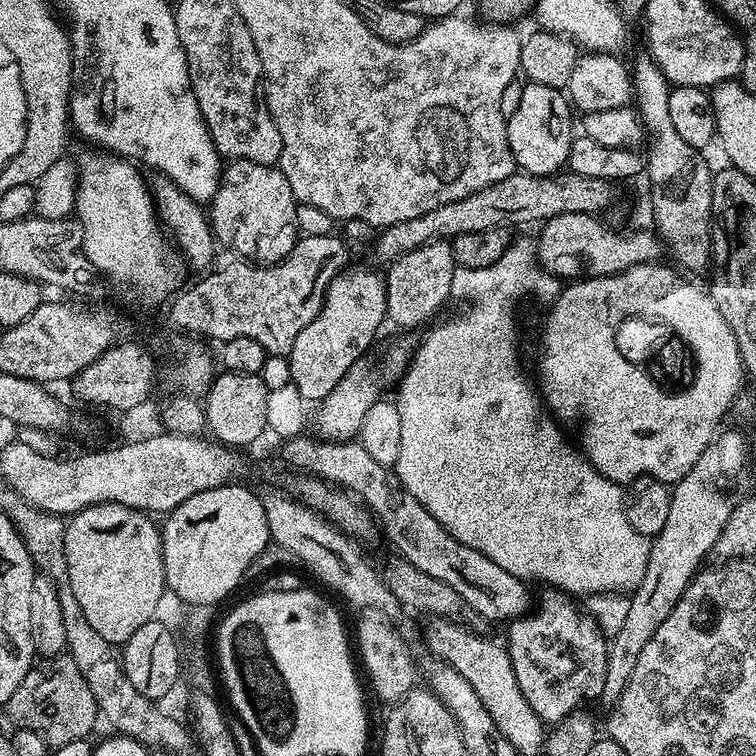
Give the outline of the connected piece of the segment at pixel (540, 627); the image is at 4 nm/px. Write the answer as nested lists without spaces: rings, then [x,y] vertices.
[[[545,587],[544,593],[539,593],[538,603],[526,616],[520,616],[507,625],[508,640],[506,647],[508,657],[514,666],[514,678],[518,678],[518,686],[530,702],[530,706],[537,712],[545,725],[555,726],[571,716],[581,707],[584,696],[592,700],[600,691],[605,691],[604,679],[608,670],[609,641],[606,639],[595,618],[589,615],[583,607],[575,608],[573,597],[558,588]]]

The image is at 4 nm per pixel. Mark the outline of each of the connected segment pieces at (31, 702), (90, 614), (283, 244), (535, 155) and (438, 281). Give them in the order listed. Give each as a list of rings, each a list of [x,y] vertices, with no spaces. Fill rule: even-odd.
[[[67,654],[53,656],[44,665],[33,666],[22,678],[18,690],[2,706],[2,712],[16,728],[34,730],[42,734],[49,749],[66,746],[66,742],[78,742],[91,737],[92,727],[98,721],[98,709],[82,670],[74,666],[72,657]]]
[[[95,504],[77,512],[67,521],[64,529],[64,549],[66,566],[70,578],[70,590],[78,598],[78,606],[86,614],[86,619],[106,642],[122,646],[146,622],[157,619],[160,603],[166,597],[164,582],[164,555],[162,554],[161,529],[151,515],[137,508],[127,508],[121,504]]]
[[[246,159],[232,160],[221,171],[220,186],[208,213],[217,243],[247,263],[268,267],[284,260],[300,237],[299,201],[279,167]]]
[[[529,82],[524,84],[518,110],[506,118],[508,141],[517,169],[529,176],[551,176],[567,165],[574,139],[572,112],[573,105],[561,89]]]
[[[436,241],[412,250],[393,261],[387,268],[387,319],[404,328],[428,321],[447,300],[454,284],[456,263],[449,241]]]

